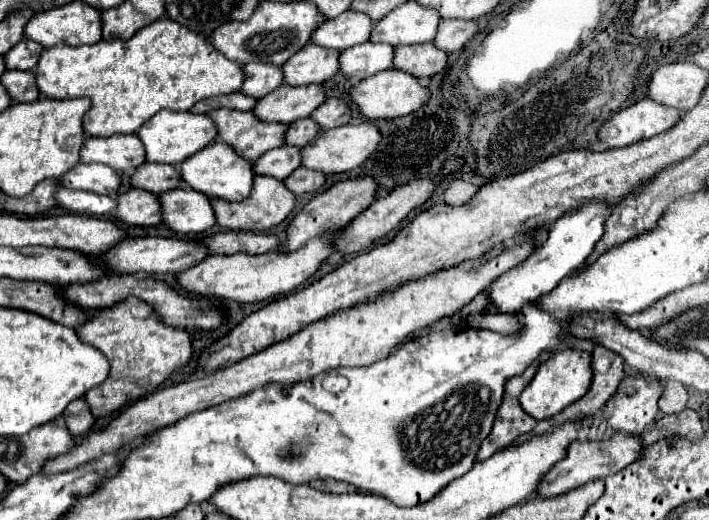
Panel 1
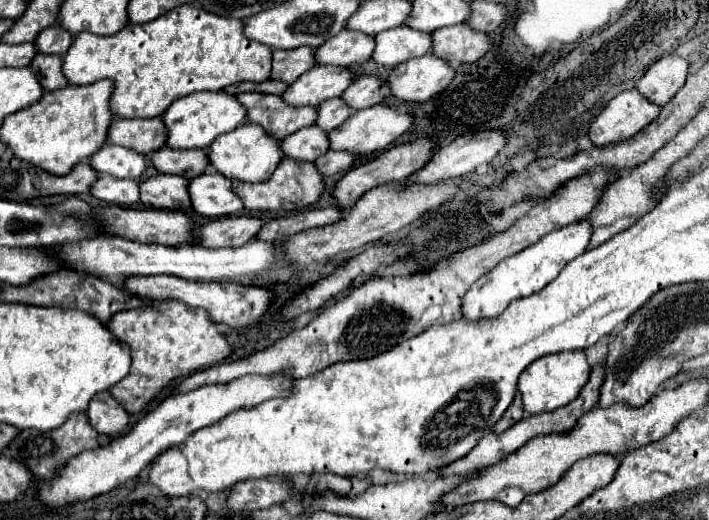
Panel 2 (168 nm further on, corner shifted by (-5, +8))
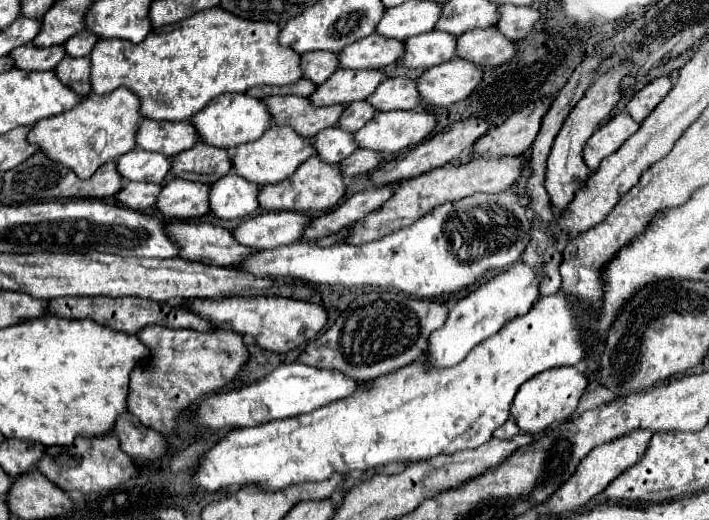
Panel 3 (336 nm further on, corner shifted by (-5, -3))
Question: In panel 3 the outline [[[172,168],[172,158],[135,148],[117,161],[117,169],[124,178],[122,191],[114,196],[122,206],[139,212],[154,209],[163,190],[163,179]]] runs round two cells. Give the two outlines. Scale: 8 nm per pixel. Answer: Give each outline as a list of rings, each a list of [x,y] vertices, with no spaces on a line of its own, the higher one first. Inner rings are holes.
[[[135,148],[117,161],[117,169],[126,182],[146,182],[163,184],[163,179],[172,168],[172,158]]]
[[[124,182],[122,191],[114,196],[122,206],[130,207],[139,212],[154,209],[163,184],[146,182]]]

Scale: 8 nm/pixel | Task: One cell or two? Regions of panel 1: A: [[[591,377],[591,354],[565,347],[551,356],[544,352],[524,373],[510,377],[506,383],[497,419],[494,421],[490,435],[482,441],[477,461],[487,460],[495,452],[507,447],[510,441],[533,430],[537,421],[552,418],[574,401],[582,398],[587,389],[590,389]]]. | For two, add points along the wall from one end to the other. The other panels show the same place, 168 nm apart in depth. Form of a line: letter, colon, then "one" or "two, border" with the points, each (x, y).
A: two, border (549, 356), (537, 366), (532, 377), (518, 396), (519, 405), (536, 421)

